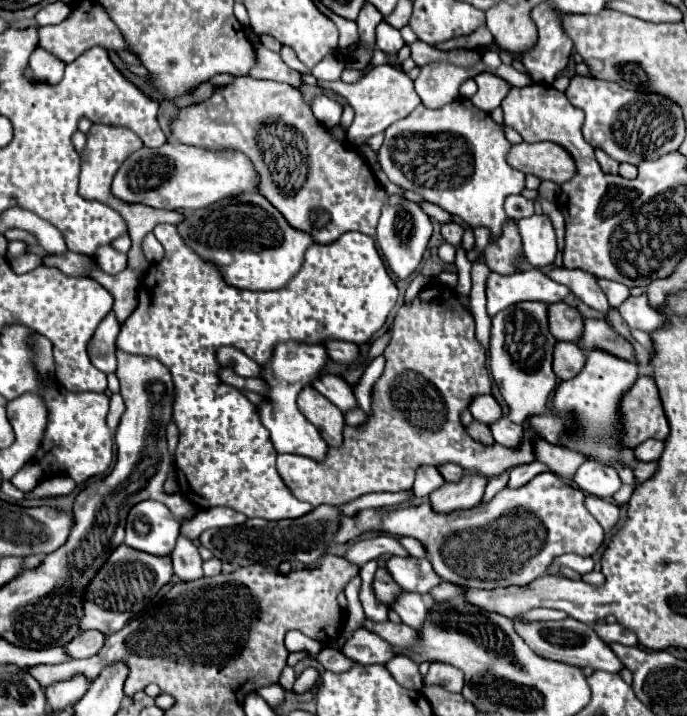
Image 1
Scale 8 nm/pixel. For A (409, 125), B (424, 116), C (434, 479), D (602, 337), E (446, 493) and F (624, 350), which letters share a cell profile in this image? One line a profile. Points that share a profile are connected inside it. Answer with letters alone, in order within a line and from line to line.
A B
C
D F
E

